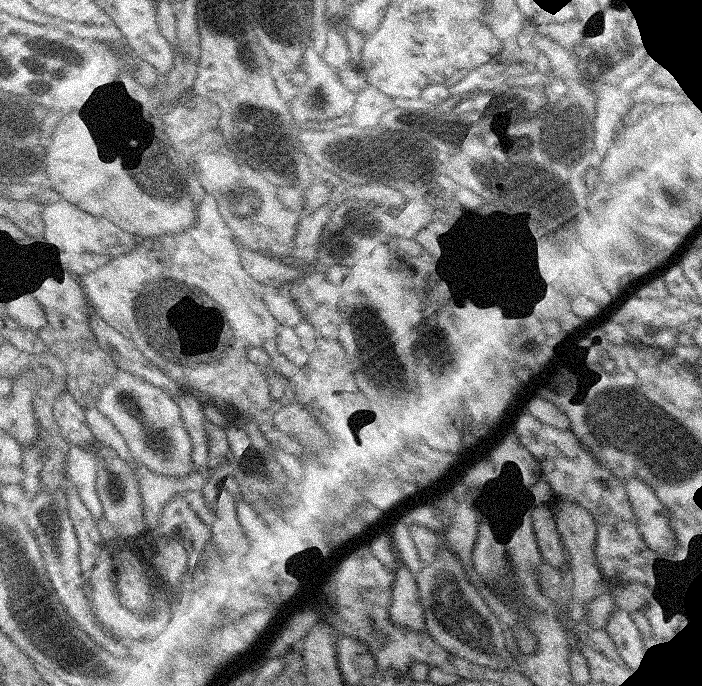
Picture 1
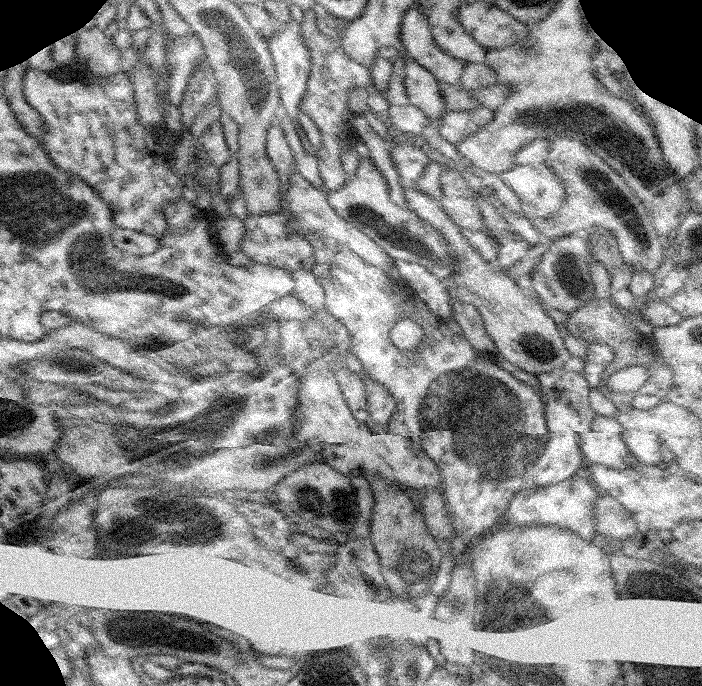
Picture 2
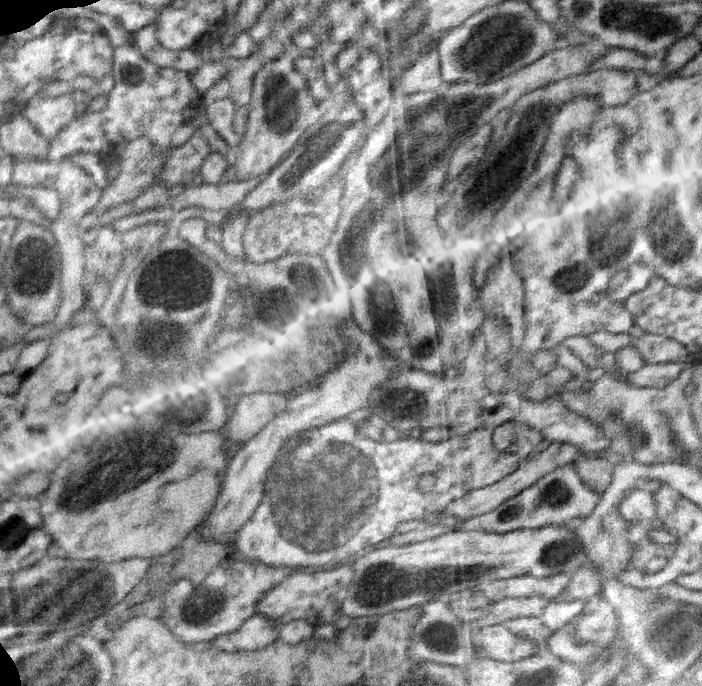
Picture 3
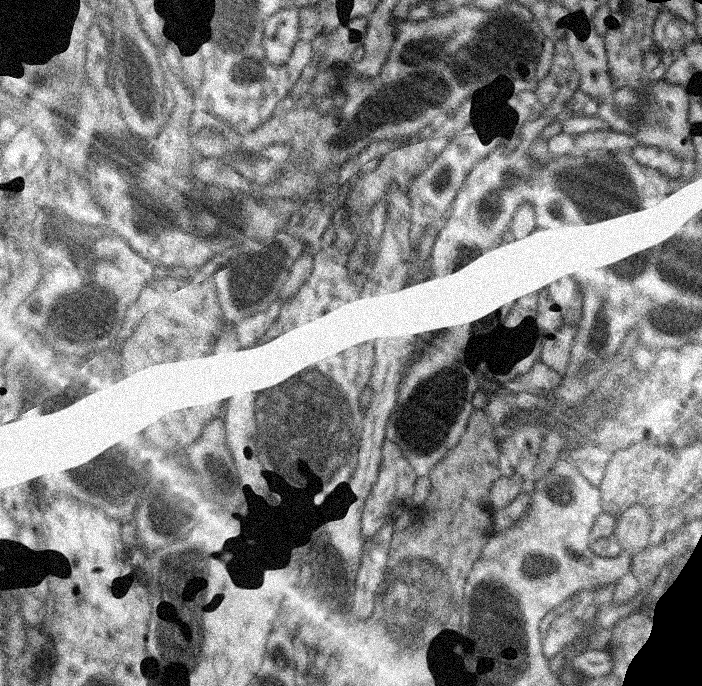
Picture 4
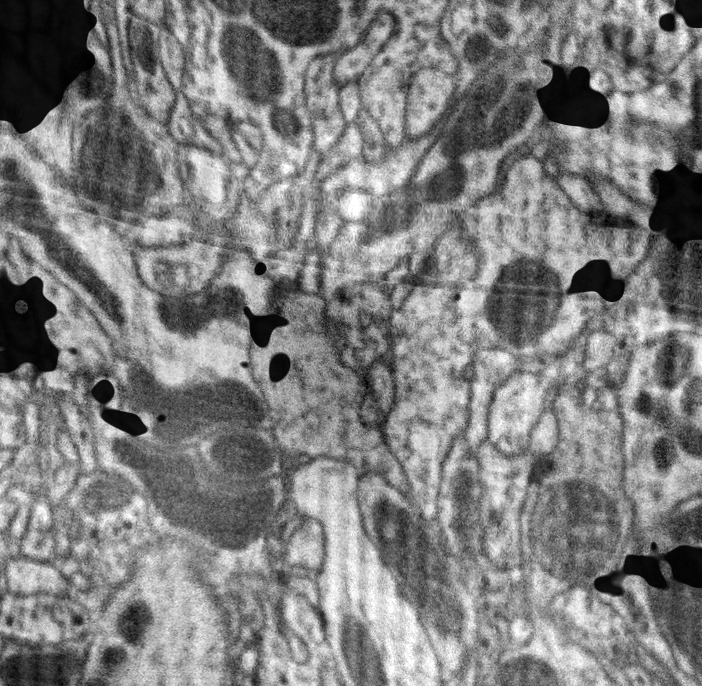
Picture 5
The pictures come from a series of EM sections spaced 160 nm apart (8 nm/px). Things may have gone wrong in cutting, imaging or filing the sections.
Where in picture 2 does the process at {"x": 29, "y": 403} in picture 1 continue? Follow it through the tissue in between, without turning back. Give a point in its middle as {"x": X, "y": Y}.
{"x": 627, "y": 380}

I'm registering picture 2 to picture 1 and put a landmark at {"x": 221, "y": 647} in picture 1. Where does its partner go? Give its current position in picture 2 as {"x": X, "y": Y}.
{"x": 495, "y": 106}

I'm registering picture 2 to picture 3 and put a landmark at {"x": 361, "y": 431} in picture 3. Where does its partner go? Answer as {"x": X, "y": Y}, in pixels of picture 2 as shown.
{"x": 399, "y": 420}

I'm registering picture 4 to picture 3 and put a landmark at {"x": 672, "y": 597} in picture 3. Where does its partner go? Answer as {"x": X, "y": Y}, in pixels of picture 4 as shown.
{"x": 583, "y": 169}

